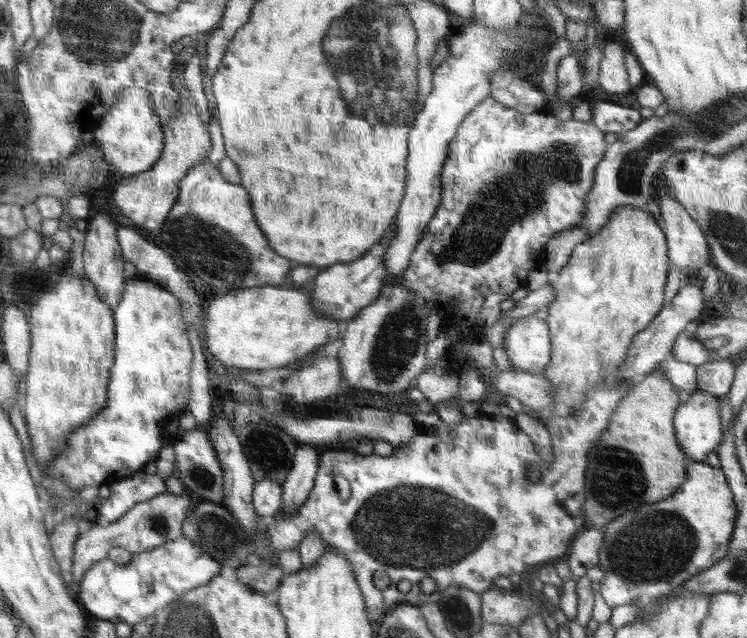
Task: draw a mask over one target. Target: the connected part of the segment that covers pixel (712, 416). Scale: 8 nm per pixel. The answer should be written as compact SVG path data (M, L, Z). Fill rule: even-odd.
M704 391L693 394L686 404L678 406L673 421L674 436L676 436L676 441L681 446L680 450L684 452L684 456L689 462L706 462L707 455L715 451L721 443L723 433L720 429L721 418L719 411L719 398Z

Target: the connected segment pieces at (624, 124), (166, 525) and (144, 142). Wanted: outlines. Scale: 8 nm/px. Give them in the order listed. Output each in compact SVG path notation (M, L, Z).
M599 102L591 113L591 121L604 133L623 134L643 120L638 110L615 102Z
M159 494L146 502L136 503L126 514L117 518L114 522L96 521L94 524L83 528L78 541L75 543L75 556L73 565L74 588L78 589L84 573L95 562L108 559L110 549L119 546L129 550L132 554L138 554L150 550L162 544L182 539L183 520L187 517L187 510L191 506L190 497L187 494Z
M139 86L121 90L121 99L99 120L93 131L95 143L113 166L114 172L124 176L150 170L160 158L164 146L163 127L158 113L153 109L150 93Z

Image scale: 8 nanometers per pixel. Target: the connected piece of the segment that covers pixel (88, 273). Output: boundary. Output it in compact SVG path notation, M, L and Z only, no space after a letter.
M98 212L88 221L85 231L85 245L83 246L83 269L85 276L94 283L101 299L108 303L112 310L118 306L125 289L123 274L126 260L117 239L117 229L108 212Z

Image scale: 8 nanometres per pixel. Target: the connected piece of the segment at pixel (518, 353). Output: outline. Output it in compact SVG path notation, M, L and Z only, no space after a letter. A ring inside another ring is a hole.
M535 315L515 322L505 334L503 349L508 355L512 368L542 373L551 357L547 322Z

